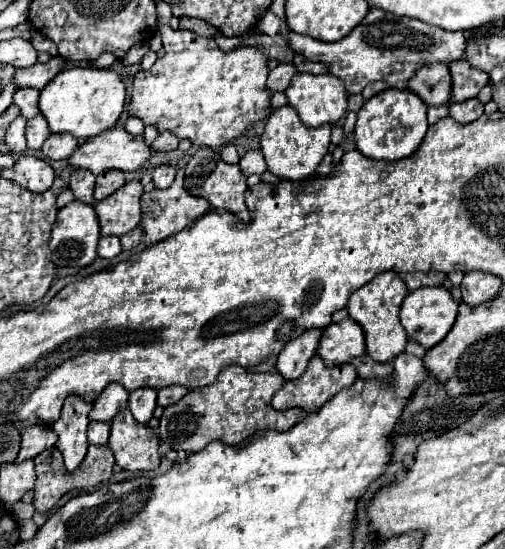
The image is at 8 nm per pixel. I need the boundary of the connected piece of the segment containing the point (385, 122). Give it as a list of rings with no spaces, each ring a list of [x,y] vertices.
[[[387,88],[367,100],[357,112],[355,144],[371,160],[395,162],[411,156],[427,132],[427,104],[411,90]]]

